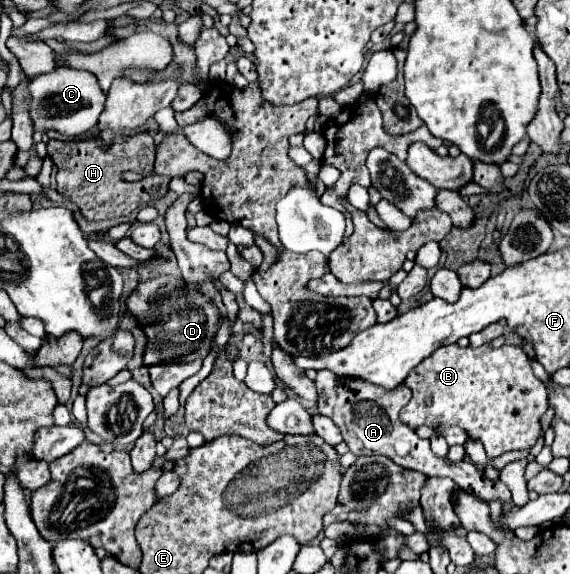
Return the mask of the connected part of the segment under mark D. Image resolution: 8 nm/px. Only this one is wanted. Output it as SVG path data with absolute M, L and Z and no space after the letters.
M157 275L141 281L125 299L125 313L133 315L137 325L147 335L143 353L143 363L147 367L157 363L173 363L189 353L197 353L205 359L217 335L219 321L223 319L211 297L197 289L189 289L189 285L177 275Z

